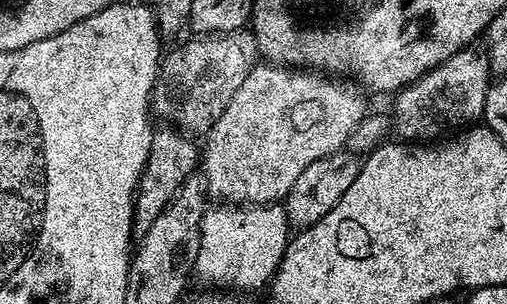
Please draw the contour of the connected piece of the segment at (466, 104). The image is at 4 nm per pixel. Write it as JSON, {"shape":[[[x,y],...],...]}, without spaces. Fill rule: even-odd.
{"shape":[[[476,49],[455,53],[420,79],[407,83],[395,92],[396,104],[390,114],[390,127],[404,141],[432,141],[443,131],[455,132],[475,124],[483,116],[486,93],[490,86],[490,64]],[[476,119],[476,120],[475,120]],[[456,127],[456,128],[455,128]],[[436,135],[436,136],[435,136]]]}

